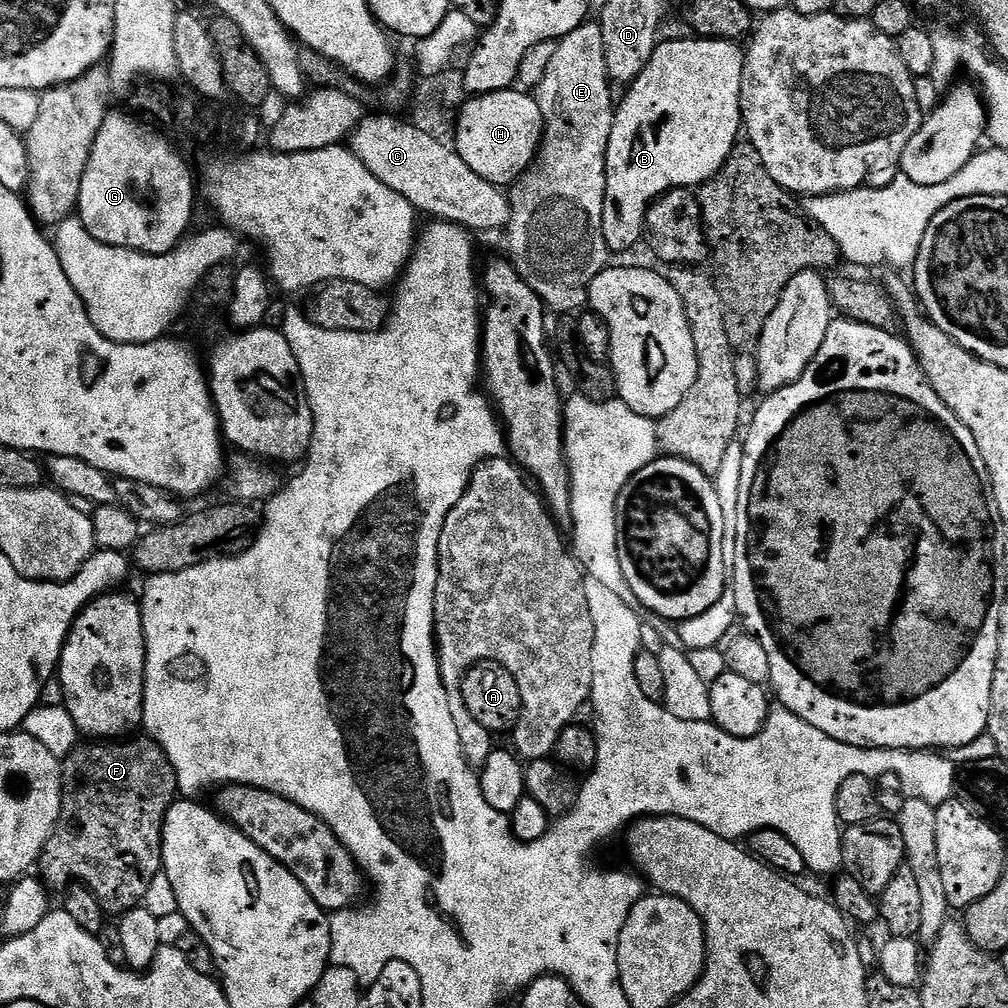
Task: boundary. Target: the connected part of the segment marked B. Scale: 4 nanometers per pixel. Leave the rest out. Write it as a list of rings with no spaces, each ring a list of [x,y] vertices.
[[[691,38],[692,40],[668,40],[657,43],[654,54],[650,58],[650,62],[646,66],[646,70],[642,70],[642,74],[638,74],[638,78],[633,84],[627,85],[626,91],[628,92],[624,96],[624,101],[619,101],[618,107],[615,109],[612,118],[612,129],[610,130],[610,142],[608,143],[608,149],[606,150],[606,198],[604,199],[604,209],[602,210],[602,230],[604,231],[604,237],[606,238],[606,246],[609,253],[616,254],[616,252],[628,252],[636,243],[641,243],[644,235],[644,219],[648,213],[648,207],[657,200],[659,196],[664,196],[667,192],[671,192],[673,188],[686,188],[689,190],[699,189],[701,184],[707,184],[709,180],[715,180],[721,172],[724,171],[724,165],[727,164],[730,154],[736,149],[738,141],[742,136],[742,121],[740,119],[740,91],[742,90],[742,74],[744,73],[744,53],[745,49],[741,47],[735,40],[709,40],[707,38]]]

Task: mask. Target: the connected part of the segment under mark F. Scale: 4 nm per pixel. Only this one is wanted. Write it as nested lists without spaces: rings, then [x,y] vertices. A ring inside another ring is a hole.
[[[151,738],[130,739],[77,743],[71,754],[63,757],[64,793],[60,823],[52,831],[38,861],[39,875],[49,889],[64,890],[75,883],[85,884],[94,898],[98,898],[105,913],[112,915],[113,912],[116,918],[131,908],[141,907],[147,898],[150,882],[162,872],[164,819],[170,806],[178,799],[174,766],[170,766],[170,758],[166,758],[162,746],[155,744]]]

